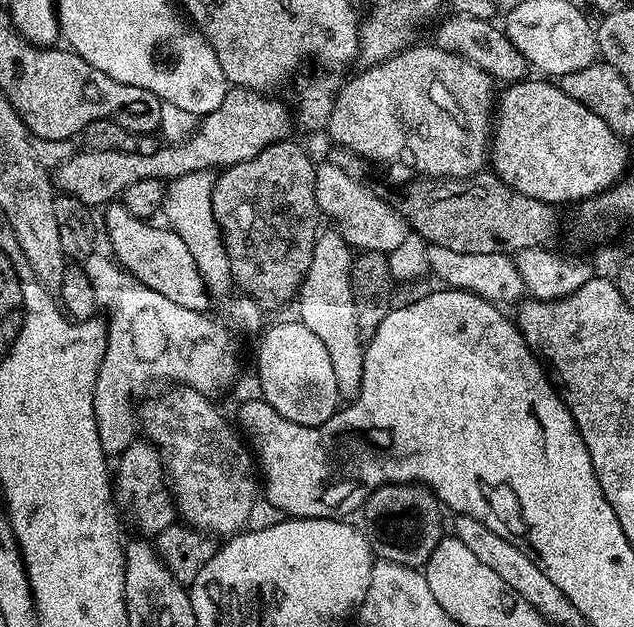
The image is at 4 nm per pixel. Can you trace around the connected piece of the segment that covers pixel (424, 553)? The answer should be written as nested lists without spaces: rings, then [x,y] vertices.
[[[388,482],[369,491],[360,507],[366,521],[364,533],[375,559],[404,564],[415,568],[425,567],[436,544],[444,536],[442,530],[443,507],[429,486],[412,482]]]

